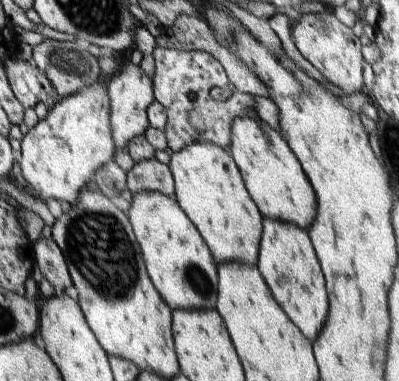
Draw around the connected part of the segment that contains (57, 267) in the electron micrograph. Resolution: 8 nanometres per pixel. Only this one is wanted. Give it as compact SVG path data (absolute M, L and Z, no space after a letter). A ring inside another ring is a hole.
M53 237L37 239L34 253L36 253L35 259L42 275L55 287L58 293L73 285L66 261L62 257L63 253Z

